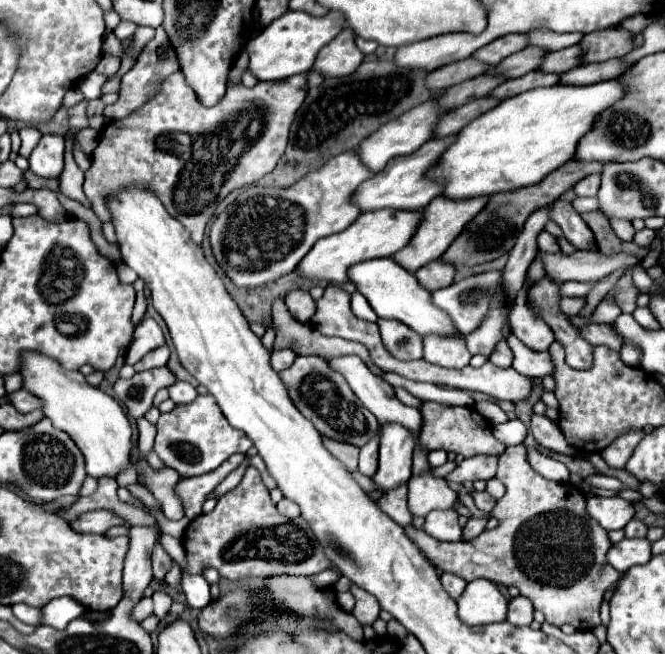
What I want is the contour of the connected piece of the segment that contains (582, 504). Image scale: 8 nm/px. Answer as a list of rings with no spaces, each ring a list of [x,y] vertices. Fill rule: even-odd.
[[[514,445],[506,447],[502,455],[498,455],[498,473],[496,477],[506,485],[506,495],[496,503],[492,517],[498,519],[498,527],[492,531],[484,531],[480,537],[472,541],[458,543],[440,543],[426,535],[422,529],[412,525],[404,527],[404,533],[418,545],[418,549],[432,561],[436,569],[450,571],[466,581],[488,579],[494,583],[502,583],[506,587],[516,585],[520,595],[528,597],[534,603],[536,611],[542,611],[546,621],[560,627],[570,623],[578,631],[592,631],[600,625],[600,603],[604,599],[606,589],[620,577],[614,567],[606,563],[606,551],[612,547],[606,531],[586,515],[586,495],[572,483],[558,483],[538,475],[526,461],[526,447]]]

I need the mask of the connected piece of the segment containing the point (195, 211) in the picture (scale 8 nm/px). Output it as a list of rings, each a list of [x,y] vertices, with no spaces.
[[[176,71],[162,83],[160,91],[130,117],[108,123],[102,133],[98,147],[92,153],[92,165],[86,171],[84,193],[92,203],[92,211],[100,221],[110,221],[104,199],[122,185],[144,185],[150,187],[166,211],[178,219],[192,235],[196,243],[202,243],[204,229],[212,217],[216,205],[234,189],[256,183],[260,177],[276,167],[276,161],[284,153],[288,141],[288,129],[306,97],[306,73],[284,79],[282,83],[256,83],[254,87],[228,83],[226,95],[214,107],[204,107],[196,99],[194,89],[186,83],[186,77]]]

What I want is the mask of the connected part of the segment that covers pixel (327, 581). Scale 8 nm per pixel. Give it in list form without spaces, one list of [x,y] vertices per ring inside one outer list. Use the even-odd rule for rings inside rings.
[[[326,569],[326,571],[322,571],[322,573],[312,575],[310,579],[314,579],[316,585],[324,585],[324,587],[326,587],[326,585],[334,585],[338,577],[340,577],[338,571],[334,571],[334,569]]]

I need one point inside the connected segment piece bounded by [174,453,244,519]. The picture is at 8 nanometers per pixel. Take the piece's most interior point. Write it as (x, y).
(193, 491)

